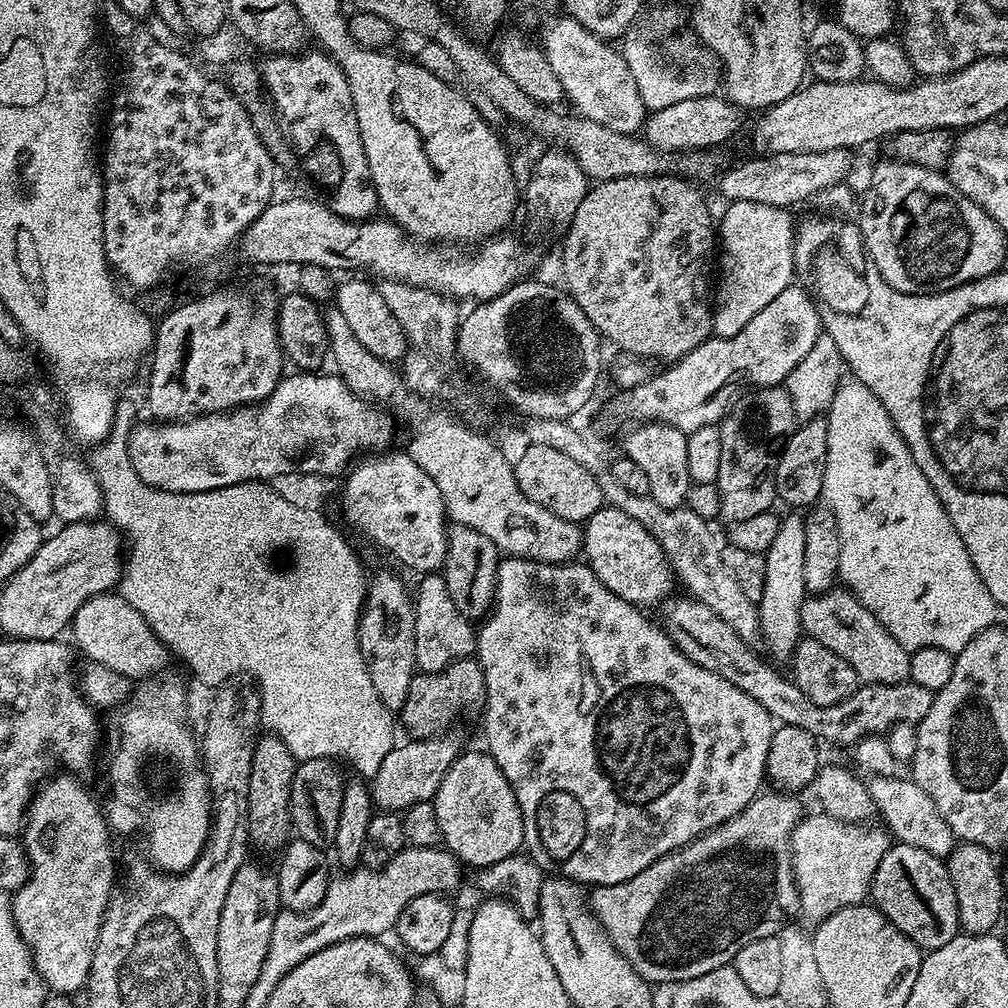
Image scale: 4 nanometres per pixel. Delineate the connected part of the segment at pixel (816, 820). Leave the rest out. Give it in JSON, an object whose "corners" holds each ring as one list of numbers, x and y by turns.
{"corners":[[822,810,817,811,817,816,805,815,796,823,796,829,792,831,792,873,800,895,800,912,806,919,819,922,846,906,863,904,869,899,874,870,878,870,882,854,886,854,886,850,894,843,893,837,883,827,872,826,868,822,847,824,826,815]]}

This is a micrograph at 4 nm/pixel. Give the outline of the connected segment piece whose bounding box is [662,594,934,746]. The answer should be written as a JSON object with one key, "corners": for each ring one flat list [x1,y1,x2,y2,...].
{"corners":[[680,594,675,598,664,601,662,611,664,620,662,627,670,639,675,642,676,648,686,658,698,662,706,670,714,670,726,682,738,686,762,710,772,715,773,721,780,724,798,726,802,730,811,732,817,738,825,736,836,744,848,744,854,746,864,736,874,736,887,733,889,728,896,724,919,724,926,714,930,714,932,697,934,693,926,690,926,686,918,686,911,682,902,684,866,684,861,683,855,692,850,693,842,702,838,702,829,708,819,708,796,685,795,680,784,676,772,664,767,664,756,653,757,649,751,644,742,642,734,630,710,606,693,600,687,595]]}

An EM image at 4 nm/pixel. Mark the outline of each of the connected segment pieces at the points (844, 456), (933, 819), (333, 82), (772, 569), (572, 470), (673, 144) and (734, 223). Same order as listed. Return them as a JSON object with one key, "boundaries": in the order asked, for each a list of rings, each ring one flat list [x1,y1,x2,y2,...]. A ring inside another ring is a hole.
{"boundaries":[[[845,374,840,379,826,421,826,464,821,497,838,522,839,581,910,654,926,646,938,646,938,650,953,654,961,652,979,632,997,623,998,605,990,590,986,590,986,582,978,578,966,542,958,538,950,514,946,514,938,494,934,494,934,486,926,482,926,474,922,474,918,462,914,462,914,454,902,434,898,434,890,414,886,414,886,406,882,406,874,390,856,376]],[[873,776,867,781,876,812,884,819,883,827,901,844,918,846,918,850,926,850,926,854,947,858,958,843,954,830,946,826,946,818,938,814,938,806,934,806,930,794,926,794,926,790,922,790,922,786,910,778,904,777,903,780,902,776]],[[323,50,308,51,265,55,265,60,258,64,263,91,270,104,272,99,272,104,276,107,275,119,284,123,283,135,292,143,305,174,328,195,326,203,329,210,347,220,373,219,380,208,380,199,370,178,370,166,366,162,366,150,362,146,362,134,358,130,358,114,354,110,350,82,346,82,346,74,329,53]],[[790,514,794,516,784,516,778,526,778,534,774,534,774,542,762,553,766,562,766,587,762,589,762,598,759,602,760,609,760,634,763,643,769,644,778,655,784,658,791,657,792,651,796,649,796,643,802,639,802,629,800,626,800,611,806,599,804,587,806,578,804,577,803,560,806,555,806,526,804,516,800,514]],[[528,444,525,449,520,457,515,457,514,467,518,490,526,494,530,502,538,502,538,506,550,510,550,514,558,514,558,518,566,518,578,525,583,525,596,511,605,507,602,486,598,486,594,474,590,474,586,466,578,466,574,458,550,446]],[[709,94,674,102,657,112,647,113,642,129,643,139,658,152,680,153,689,149,715,149,740,128,745,113,723,95]],[[731,201,724,212,724,217,718,220,718,248,724,257,718,260,718,276,720,272,720,289,714,292,714,307,712,308,712,331,722,338,734,338,758,310,770,306,782,290,793,287,796,270,796,246,794,243,794,220,792,212,787,207,760,205,758,202]]]}

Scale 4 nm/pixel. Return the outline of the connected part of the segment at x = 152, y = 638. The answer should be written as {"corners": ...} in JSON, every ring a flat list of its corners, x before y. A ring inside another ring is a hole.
{"corners":[[115,591,100,592,97,596,91,596,86,602,82,602,82,606,74,614,70,625,70,633,76,639,75,647,85,652,88,660,98,662,102,666,106,666,110,670,114,670,118,674,129,678,137,678,136,676,148,676,144,678,152,678,167,666,170,661,170,653,168,647,156,637,154,630,150,630,150,626,146,622,146,618,142,618,142,614,138,614,138,610,134,610,134,606,130,606]]}

